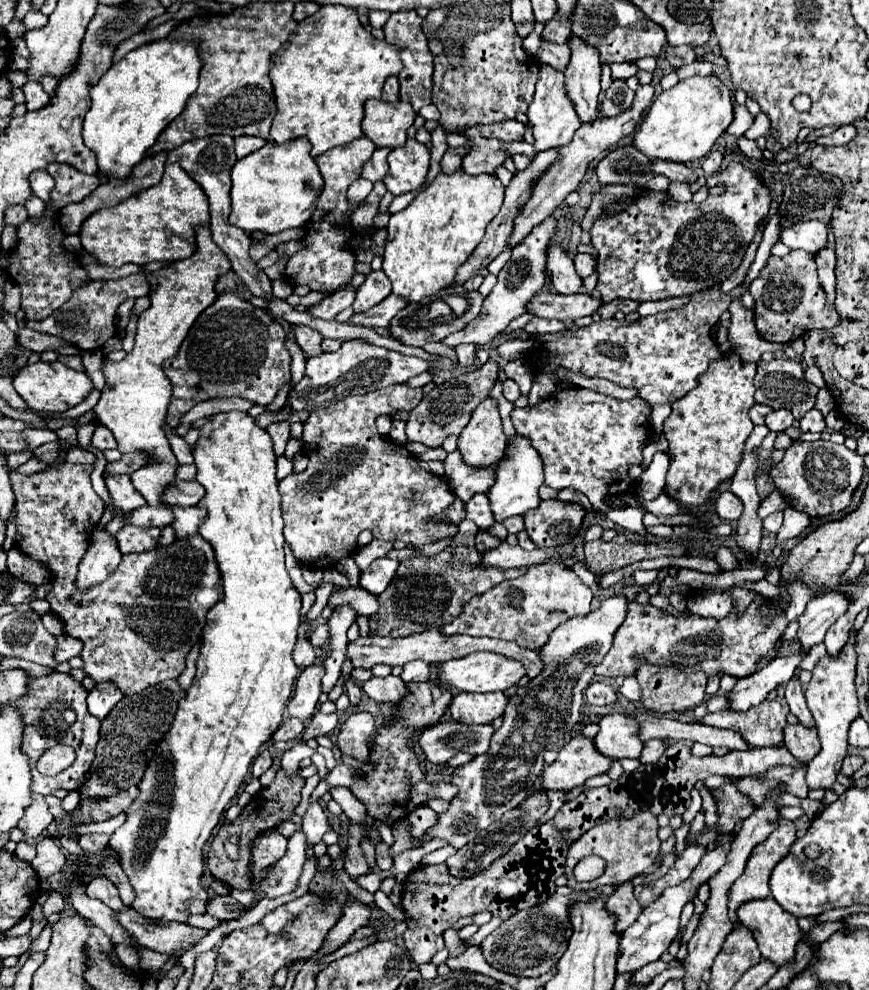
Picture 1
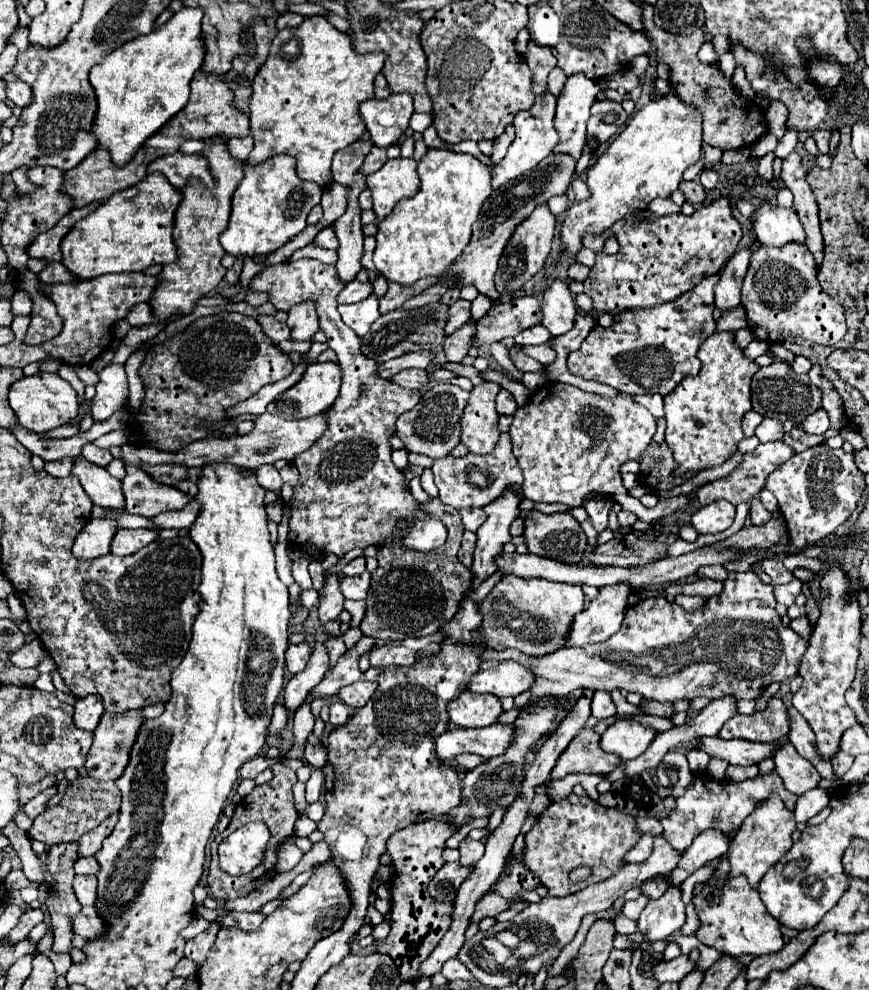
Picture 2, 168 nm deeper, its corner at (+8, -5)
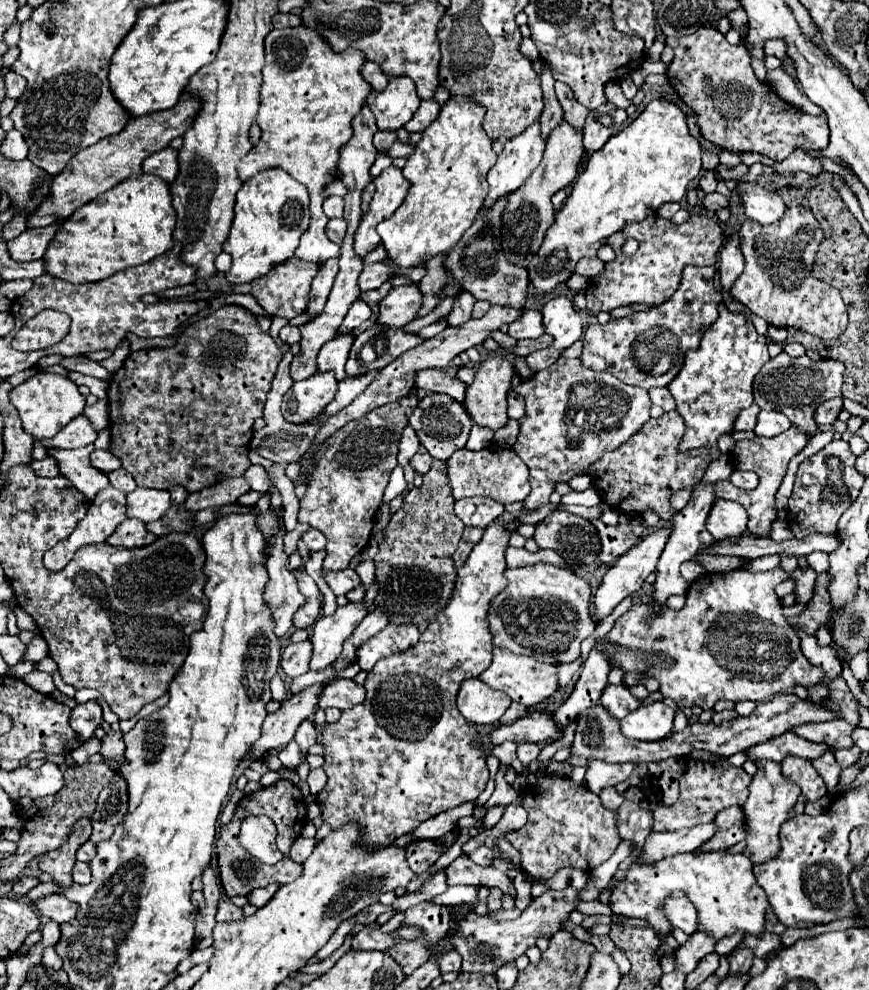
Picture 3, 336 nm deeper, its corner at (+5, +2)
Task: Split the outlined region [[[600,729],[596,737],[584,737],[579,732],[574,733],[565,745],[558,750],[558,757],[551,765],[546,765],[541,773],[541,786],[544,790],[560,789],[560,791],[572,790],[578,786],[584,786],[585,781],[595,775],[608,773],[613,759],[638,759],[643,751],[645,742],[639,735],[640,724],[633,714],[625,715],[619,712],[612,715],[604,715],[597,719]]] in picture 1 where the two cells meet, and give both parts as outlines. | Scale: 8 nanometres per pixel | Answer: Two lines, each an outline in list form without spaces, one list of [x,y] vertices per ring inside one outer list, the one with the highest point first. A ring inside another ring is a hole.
[[[616,712],[597,720],[600,729],[593,742],[601,755],[617,760],[640,758],[645,742],[639,735],[640,724],[636,716]]]
[[[576,732],[558,750],[554,763],[545,764],[540,778],[541,786],[545,791],[560,789],[564,792],[584,786],[590,777],[608,773],[612,760],[601,755],[593,739]]]

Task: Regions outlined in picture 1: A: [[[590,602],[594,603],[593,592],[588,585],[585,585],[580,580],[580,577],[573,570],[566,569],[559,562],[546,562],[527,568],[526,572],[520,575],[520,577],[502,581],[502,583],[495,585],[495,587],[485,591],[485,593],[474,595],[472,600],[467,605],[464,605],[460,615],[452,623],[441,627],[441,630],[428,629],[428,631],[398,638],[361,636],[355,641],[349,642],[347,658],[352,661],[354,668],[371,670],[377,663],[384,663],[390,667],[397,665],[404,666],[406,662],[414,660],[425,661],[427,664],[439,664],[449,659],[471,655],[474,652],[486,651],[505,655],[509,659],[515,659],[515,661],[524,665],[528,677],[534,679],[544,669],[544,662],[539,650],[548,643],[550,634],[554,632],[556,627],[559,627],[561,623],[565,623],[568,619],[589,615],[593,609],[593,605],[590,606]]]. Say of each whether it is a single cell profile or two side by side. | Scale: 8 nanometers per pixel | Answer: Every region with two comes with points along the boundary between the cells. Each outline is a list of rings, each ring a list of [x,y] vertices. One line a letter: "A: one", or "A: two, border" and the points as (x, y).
A: two, border (440, 631), (445, 634), (464, 633), (502, 638), (538, 651)

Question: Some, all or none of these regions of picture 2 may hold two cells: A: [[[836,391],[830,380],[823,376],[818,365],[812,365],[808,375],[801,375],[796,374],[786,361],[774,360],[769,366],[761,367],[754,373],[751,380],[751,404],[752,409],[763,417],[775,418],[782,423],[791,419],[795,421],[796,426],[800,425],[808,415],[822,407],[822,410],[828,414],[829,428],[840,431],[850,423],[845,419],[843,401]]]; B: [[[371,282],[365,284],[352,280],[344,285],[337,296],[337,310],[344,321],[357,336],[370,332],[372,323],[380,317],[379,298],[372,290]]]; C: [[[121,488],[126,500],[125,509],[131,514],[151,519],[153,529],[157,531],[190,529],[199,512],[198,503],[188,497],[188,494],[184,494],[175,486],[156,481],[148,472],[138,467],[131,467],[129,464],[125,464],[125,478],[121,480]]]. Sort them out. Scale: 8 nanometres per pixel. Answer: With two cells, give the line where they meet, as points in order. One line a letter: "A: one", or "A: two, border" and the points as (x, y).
A: two, border (807, 375), (809, 381), (820, 391), (821, 406)
B: two, border (372, 290), (364, 299), (337, 305)
C: two, border (191, 498), (182, 509), (162, 511), (151, 519)

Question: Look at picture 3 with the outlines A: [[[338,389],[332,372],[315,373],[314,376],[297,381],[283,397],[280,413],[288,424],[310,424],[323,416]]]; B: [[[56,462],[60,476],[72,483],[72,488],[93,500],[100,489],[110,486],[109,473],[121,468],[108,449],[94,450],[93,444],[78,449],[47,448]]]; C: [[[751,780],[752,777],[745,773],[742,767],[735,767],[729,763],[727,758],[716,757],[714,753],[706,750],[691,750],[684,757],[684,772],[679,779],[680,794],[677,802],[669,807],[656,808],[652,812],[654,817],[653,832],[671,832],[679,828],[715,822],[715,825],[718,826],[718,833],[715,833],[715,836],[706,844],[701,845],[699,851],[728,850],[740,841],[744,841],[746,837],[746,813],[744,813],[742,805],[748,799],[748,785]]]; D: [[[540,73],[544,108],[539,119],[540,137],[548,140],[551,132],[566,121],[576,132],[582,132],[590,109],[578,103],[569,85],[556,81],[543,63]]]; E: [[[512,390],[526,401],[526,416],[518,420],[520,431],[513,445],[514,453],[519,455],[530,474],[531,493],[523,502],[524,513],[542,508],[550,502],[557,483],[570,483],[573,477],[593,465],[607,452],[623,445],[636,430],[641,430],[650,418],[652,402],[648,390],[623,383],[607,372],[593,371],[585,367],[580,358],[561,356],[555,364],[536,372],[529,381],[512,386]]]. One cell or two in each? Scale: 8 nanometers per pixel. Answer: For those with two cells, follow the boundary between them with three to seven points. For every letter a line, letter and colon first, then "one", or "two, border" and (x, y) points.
A: one
B: two, border (94, 450), (89, 454), (89, 462), (107, 476)
C: two, border (741, 806), (726, 806), (714, 817), (714, 821)
D: two, border (556, 81), (553, 88), (556, 99), (562, 108), (562, 118), (564, 120)
E: one

